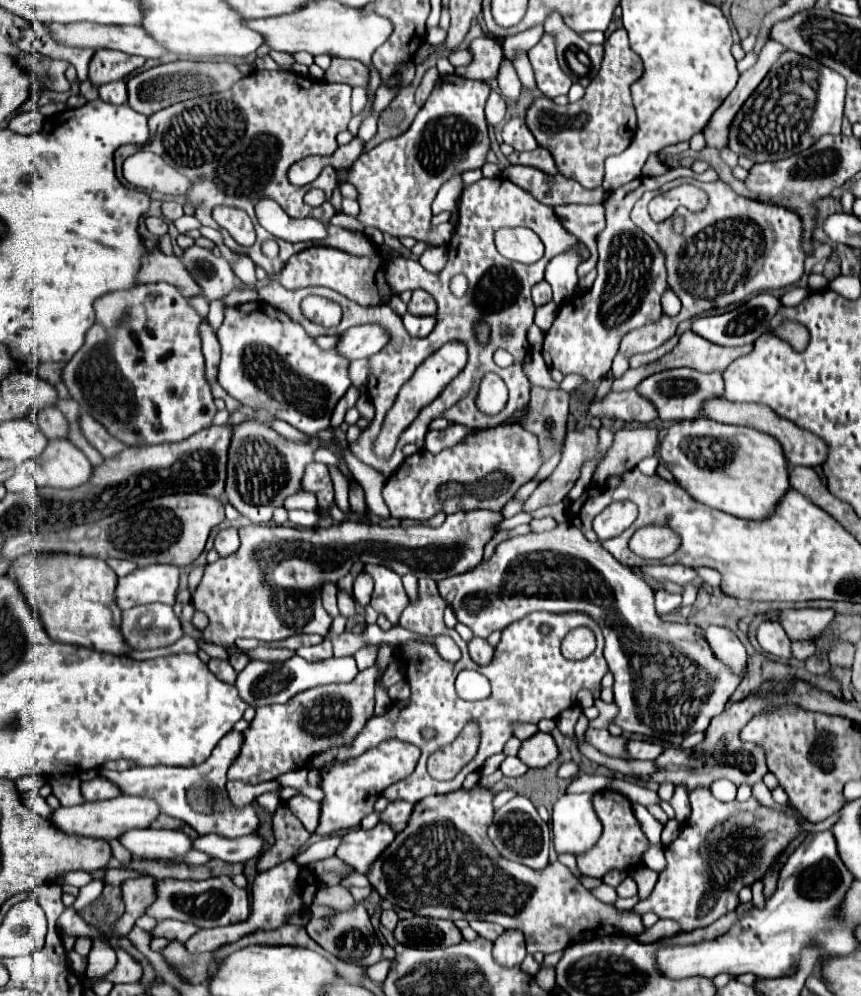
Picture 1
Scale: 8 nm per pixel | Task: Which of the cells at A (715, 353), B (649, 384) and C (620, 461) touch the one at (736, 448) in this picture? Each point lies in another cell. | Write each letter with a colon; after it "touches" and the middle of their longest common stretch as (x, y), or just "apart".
A: apart
B: touches (690, 419)
C: touches (658, 442)

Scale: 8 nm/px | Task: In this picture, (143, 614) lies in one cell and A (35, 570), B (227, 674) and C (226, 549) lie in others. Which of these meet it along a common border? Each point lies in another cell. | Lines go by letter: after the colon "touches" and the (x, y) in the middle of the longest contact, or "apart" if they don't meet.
A: touches (123, 632)
B: apart
C: apart

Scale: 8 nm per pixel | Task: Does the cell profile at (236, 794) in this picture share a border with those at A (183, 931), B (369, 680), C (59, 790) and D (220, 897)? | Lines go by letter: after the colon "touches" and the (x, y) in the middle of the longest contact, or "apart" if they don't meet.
A: apart
B: touches (251, 782)
C: apart
D: apart

